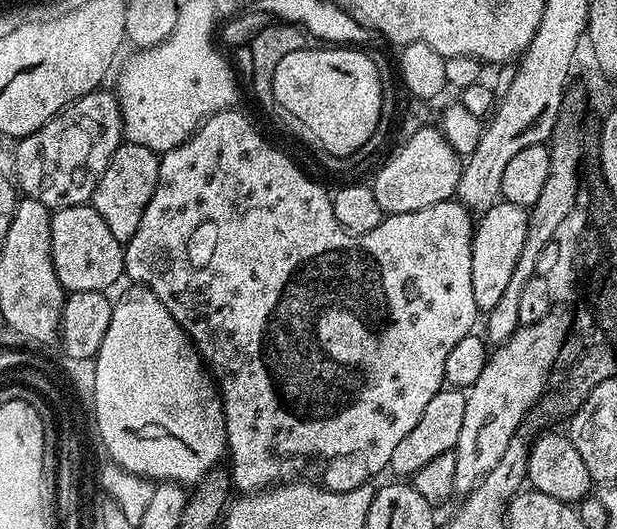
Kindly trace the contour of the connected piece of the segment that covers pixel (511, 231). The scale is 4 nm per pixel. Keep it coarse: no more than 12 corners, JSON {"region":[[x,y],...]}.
{"region":[[498,202],[472,232],[477,312],[502,297],[524,248],[529,212]]}

